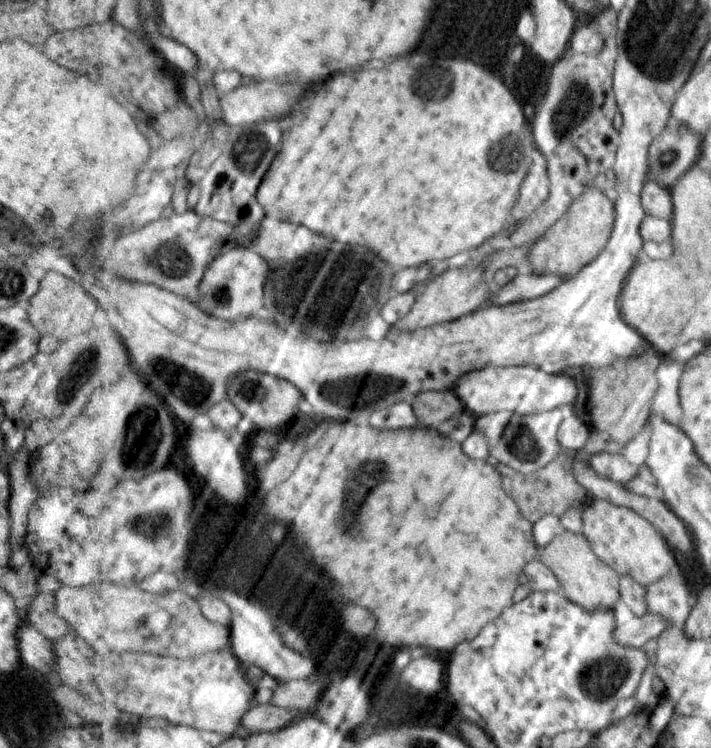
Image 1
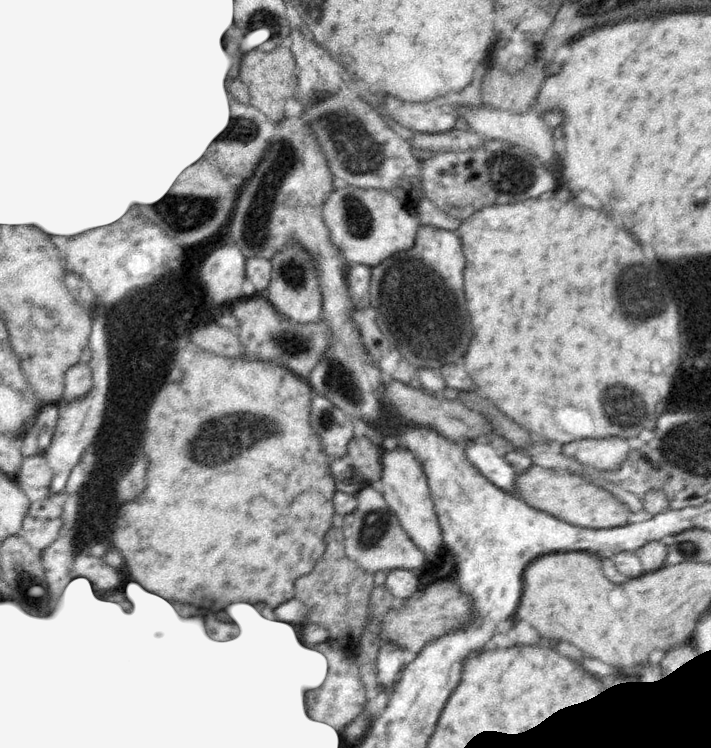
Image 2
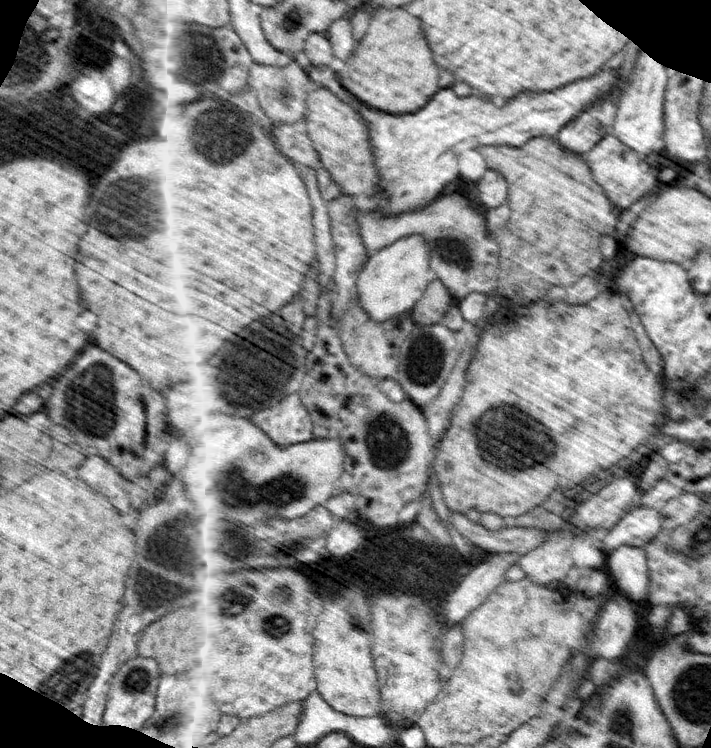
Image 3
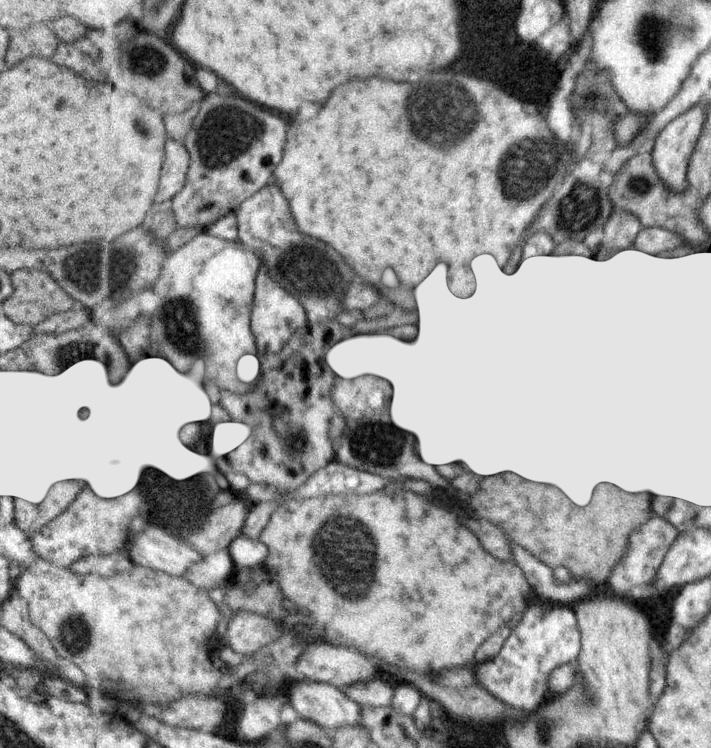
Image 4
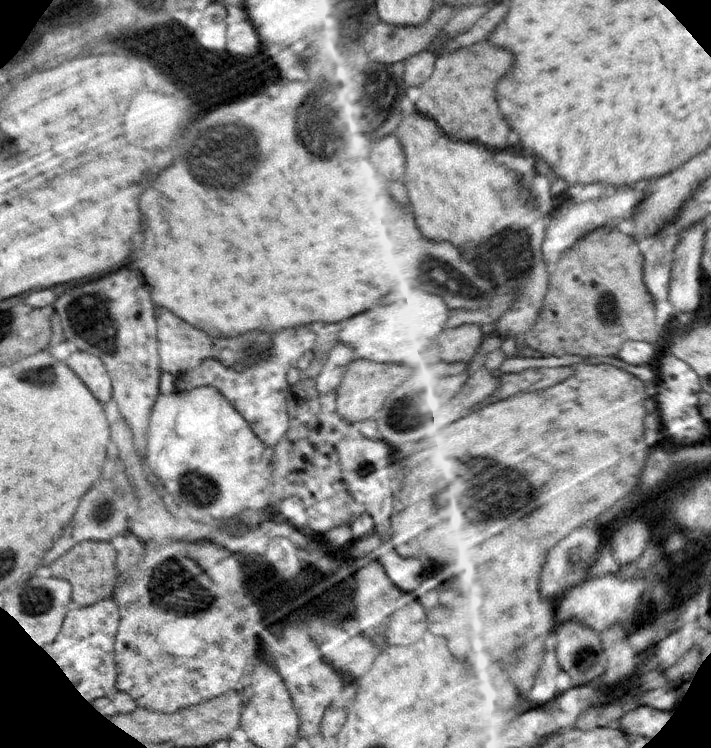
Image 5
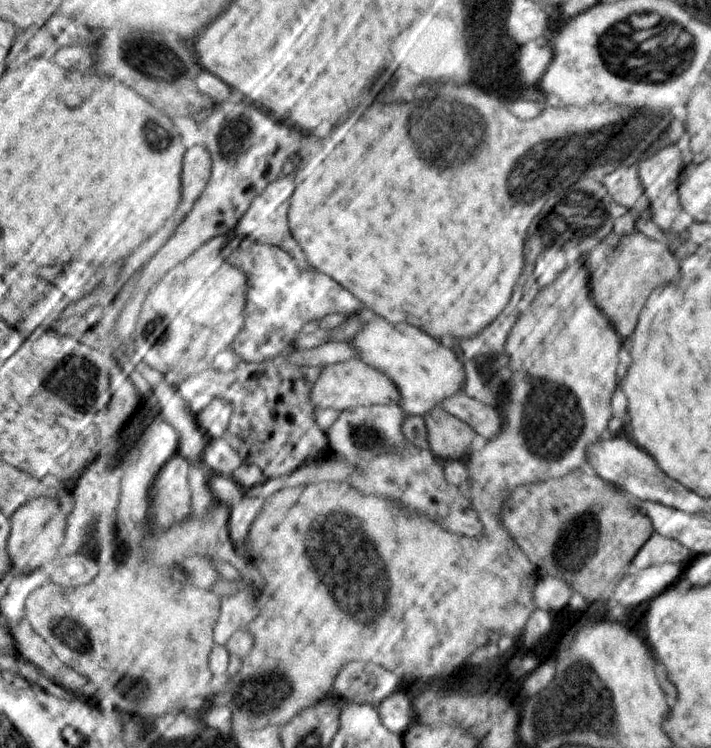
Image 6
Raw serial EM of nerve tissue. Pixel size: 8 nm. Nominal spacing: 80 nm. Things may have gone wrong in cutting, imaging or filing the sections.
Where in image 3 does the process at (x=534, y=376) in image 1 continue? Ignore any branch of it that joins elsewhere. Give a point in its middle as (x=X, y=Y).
(x=394, y=278)

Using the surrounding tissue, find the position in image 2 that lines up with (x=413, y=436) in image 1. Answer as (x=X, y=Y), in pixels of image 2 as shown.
(x=331, y=448)

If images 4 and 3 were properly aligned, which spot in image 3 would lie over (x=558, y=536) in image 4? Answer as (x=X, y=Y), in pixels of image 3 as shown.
(x=578, y=240)

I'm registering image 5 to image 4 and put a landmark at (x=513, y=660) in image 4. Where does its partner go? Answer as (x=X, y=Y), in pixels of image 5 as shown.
(x=670, y=419)

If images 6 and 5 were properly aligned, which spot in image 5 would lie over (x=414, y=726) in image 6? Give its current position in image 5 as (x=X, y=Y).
(x=654, y=539)

